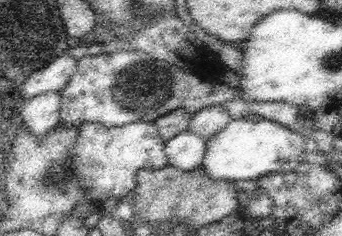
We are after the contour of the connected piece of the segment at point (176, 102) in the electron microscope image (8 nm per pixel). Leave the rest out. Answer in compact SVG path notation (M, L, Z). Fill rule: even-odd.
M117 50L113 54L102 53L95 56L87 54L78 60L75 74L59 93L61 97L60 122L69 127L78 127L83 123L94 122L107 127L123 126L137 121L154 122L156 118L178 108L197 112L208 106L221 105L223 109L227 109L227 112L229 112L230 119L243 118L247 114L259 114L261 118L277 121L279 124L298 133L314 130L314 112L309 107L283 102L279 102L279 104L277 102L271 102L271 104L253 102L253 100L245 99L238 88L229 87L218 78L204 78L204 76L198 76L198 74L192 72L185 72L166 60L159 60L146 52L138 52L138 50Z

